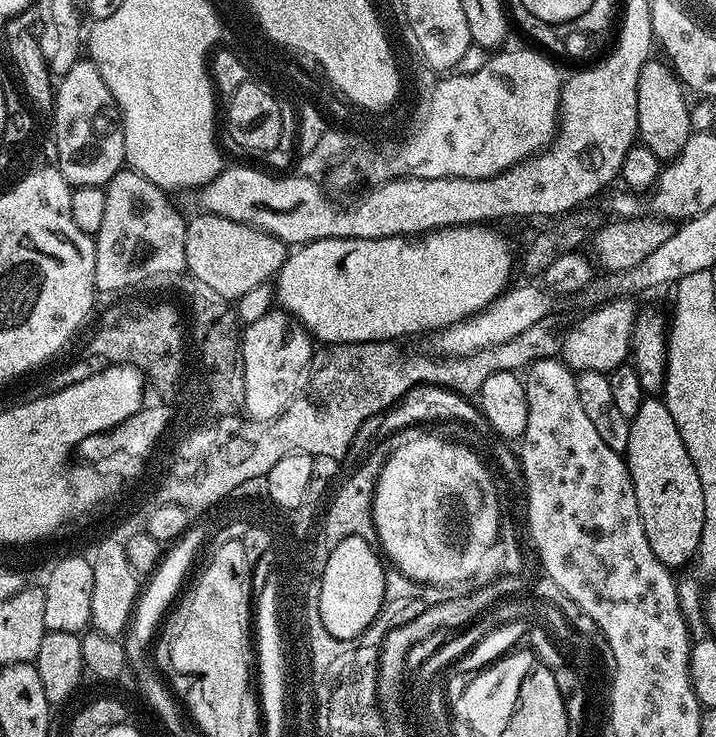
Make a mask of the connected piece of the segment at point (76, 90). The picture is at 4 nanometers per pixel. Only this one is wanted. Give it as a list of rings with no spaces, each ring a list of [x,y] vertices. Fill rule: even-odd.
[[[82,58],[55,85],[54,131],[57,140],[55,163],[62,178],[72,188],[98,186],[104,188],[125,167],[124,117],[116,105],[110,86],[102,78],[98,66],[90,58]]]

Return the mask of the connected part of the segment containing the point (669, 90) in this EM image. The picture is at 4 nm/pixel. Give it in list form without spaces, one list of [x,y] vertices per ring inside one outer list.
[[[648,59],[638,76],[637,133],[643,147],[651,150],[662,162],[667,162],[681,152],[694,129],[690,118],[691,107],[686,102],[687,95],[683,84],[665,61],[656,59]]]

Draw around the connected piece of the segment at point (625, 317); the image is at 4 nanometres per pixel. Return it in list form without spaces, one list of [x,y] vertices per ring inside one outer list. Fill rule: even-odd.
[[[632,298],[609,300],[588,312],[576,325],[564,333],[562,359],[573,372],[602,372],[611,374],[629,359],[632,351],[632,327],[638,311]],[[601,307],[601,308],[600,308]]]

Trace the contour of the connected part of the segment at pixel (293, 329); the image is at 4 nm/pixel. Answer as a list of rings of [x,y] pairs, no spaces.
[[[271,310],[243,329],[240,358],[245,380],[243,411],[256,422],[273,420],[284,413],[292,397],[301,387],[314,351],[313,337],[304,325],[283,310]]]

